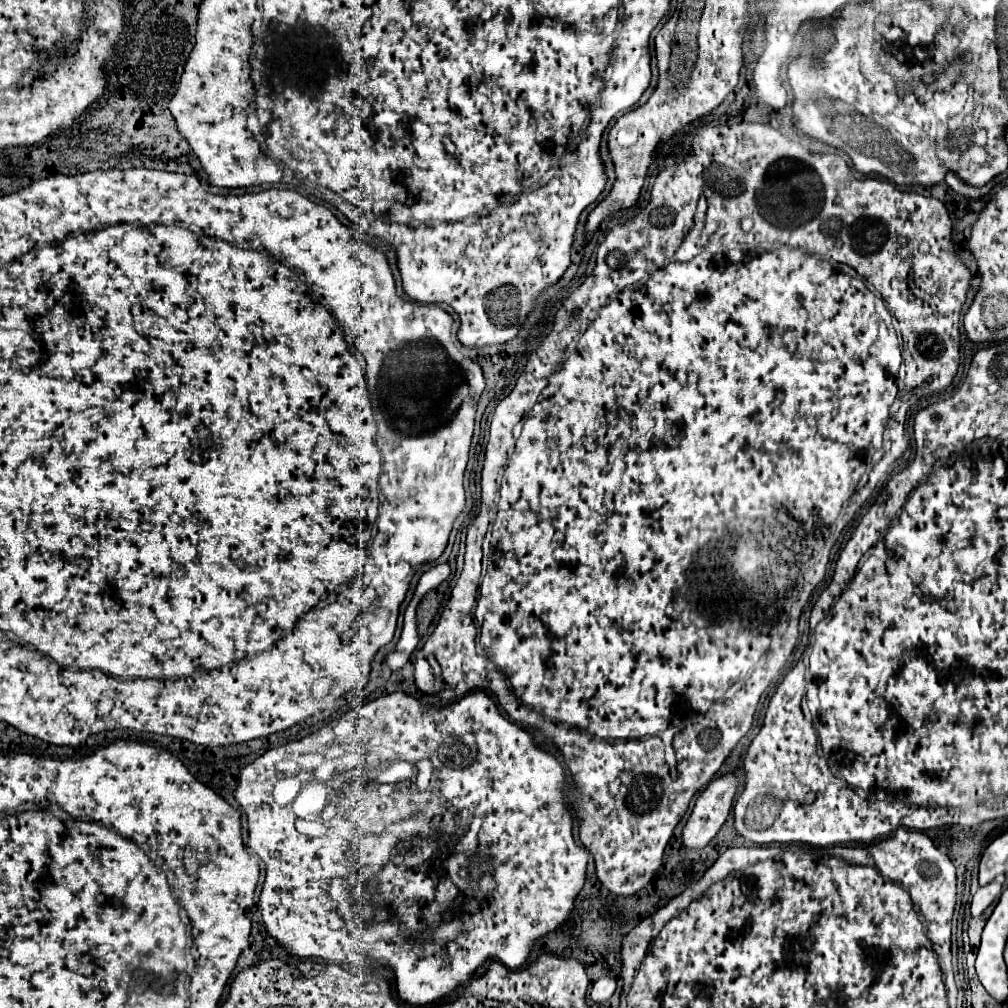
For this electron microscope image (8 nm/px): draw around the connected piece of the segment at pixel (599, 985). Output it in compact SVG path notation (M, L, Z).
M604 975L604 977L600 977L600 979L592 985L592 989L590 989L590 999L592 999L594 1003L602 1003L602 1001L610 999L614 991L616 991L616 977Z

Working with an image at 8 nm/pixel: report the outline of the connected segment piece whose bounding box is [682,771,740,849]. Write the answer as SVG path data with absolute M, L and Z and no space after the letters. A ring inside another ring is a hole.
M728 771L716 777L700 793L700 797L694 803L692 815L682 831L682 841L688 849L700 849L708 845L708 841L720 831L732 809L738 785L738 777L732 771Z

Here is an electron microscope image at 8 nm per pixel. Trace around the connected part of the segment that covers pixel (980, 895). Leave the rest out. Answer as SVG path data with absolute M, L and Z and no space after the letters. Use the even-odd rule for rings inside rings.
M992 881L992 883L986 885L986 887L980 887L980 889L974 893L974 897L972 897L972 905L970 905L972 917L982 915L982 913L988 909L988 905L1000 895L1000 891L1002 891L1002 885L1000 885L998 881Z

